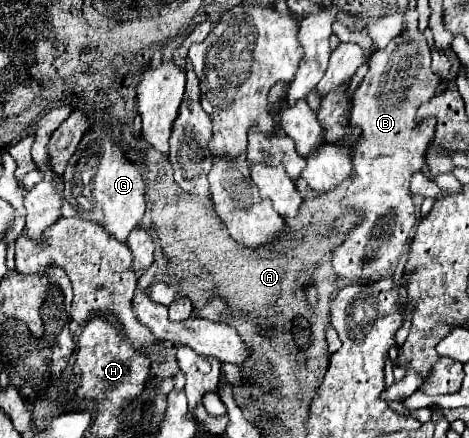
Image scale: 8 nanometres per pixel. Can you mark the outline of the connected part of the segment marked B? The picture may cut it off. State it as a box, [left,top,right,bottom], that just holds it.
[333,34,439,284]

